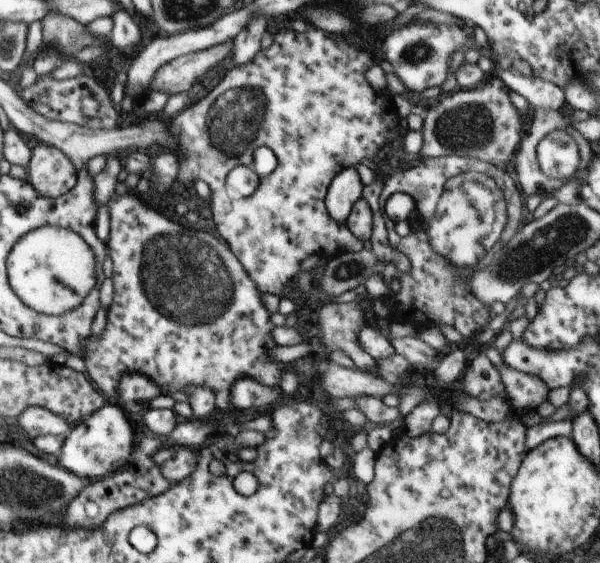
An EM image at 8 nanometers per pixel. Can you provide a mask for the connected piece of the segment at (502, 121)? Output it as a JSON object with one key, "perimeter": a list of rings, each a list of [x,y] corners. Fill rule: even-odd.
{"perimeter":[[[493,77],[490,81],[485,80],[478,88],[464,90],[457,88],[448,94],[438,98],[438,103],[430,106],[423,118],[423,145],[419,153],[427,158],[440,158],[450,155],[475,158],[492,164],[508,162],[514,154],[514,150],[520,144],[520,114],[512,104],[509,96],[510,88],[500,77]]]}

